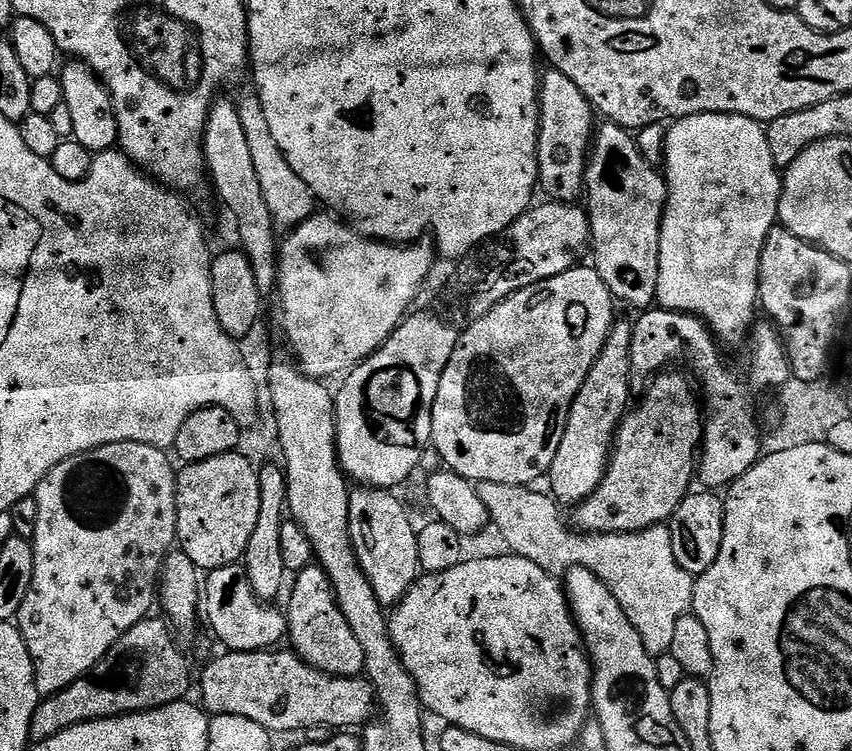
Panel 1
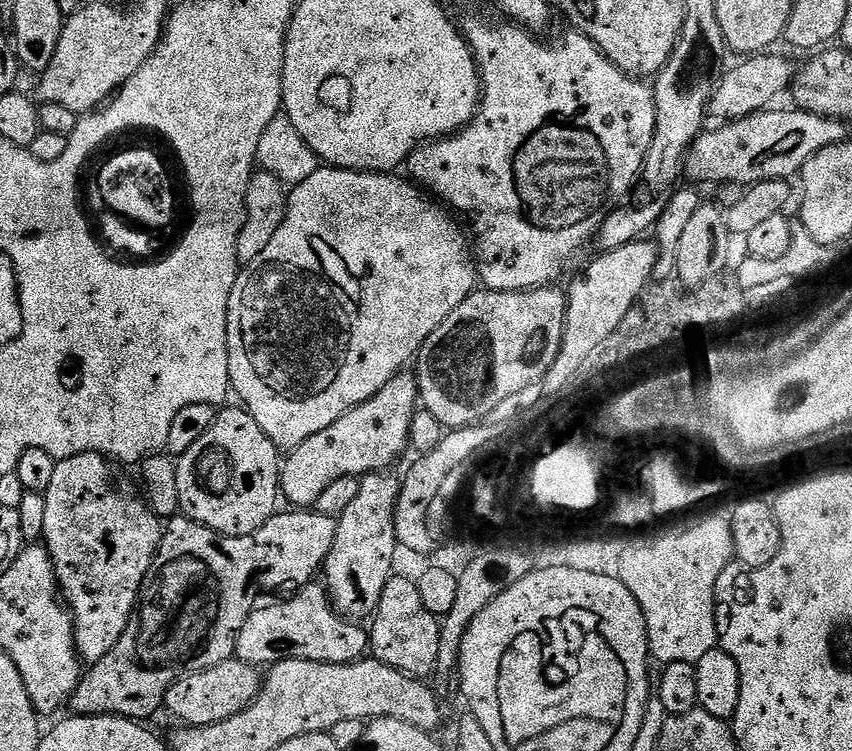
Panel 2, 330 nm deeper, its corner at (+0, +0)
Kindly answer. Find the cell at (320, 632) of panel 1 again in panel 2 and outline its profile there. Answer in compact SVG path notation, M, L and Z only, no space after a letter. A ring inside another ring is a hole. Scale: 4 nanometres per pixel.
M369 474L360 480L358 498L346 506L336 521L336 541L322 569L322 580L333 608L357 622L375 617L382 590L386 590L386 582L394 575L392 563L398 545L396 499L400 497L402 484L397 477L395 480L388 475L392 474Z

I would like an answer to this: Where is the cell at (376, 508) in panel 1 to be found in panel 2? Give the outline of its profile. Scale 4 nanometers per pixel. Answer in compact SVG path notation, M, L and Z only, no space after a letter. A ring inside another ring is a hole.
M393 575L392 579L386 582L386 590L382 590L380 605L376 608L371 624L370 648L375 659L381 660L394 670L417 678L428 678L432 671L432 674L437 671L440 620L430 614L430 610L426 610L417 581Z

